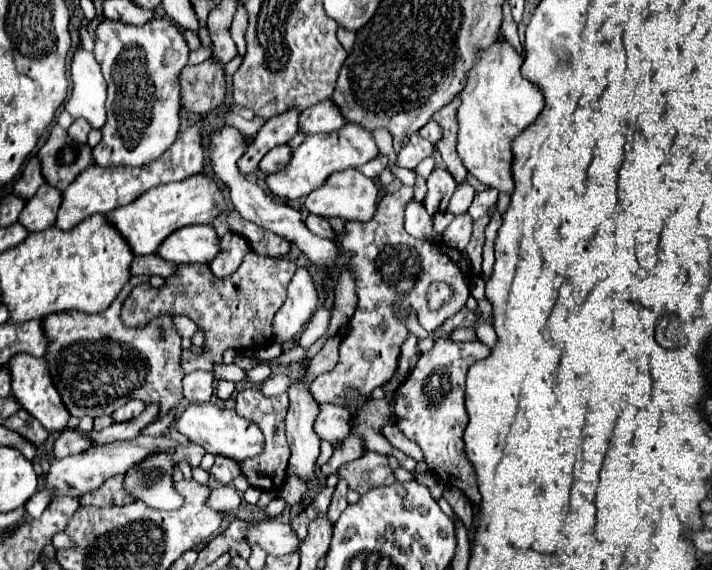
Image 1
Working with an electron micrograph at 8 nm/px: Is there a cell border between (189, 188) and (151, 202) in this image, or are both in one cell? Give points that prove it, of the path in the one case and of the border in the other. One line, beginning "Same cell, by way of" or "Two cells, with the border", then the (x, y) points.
Same cell, by way of (153, 197)

